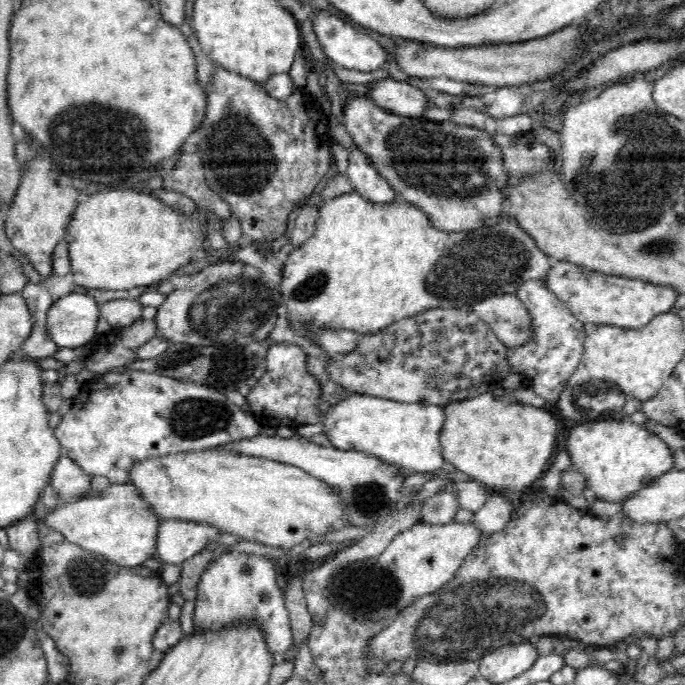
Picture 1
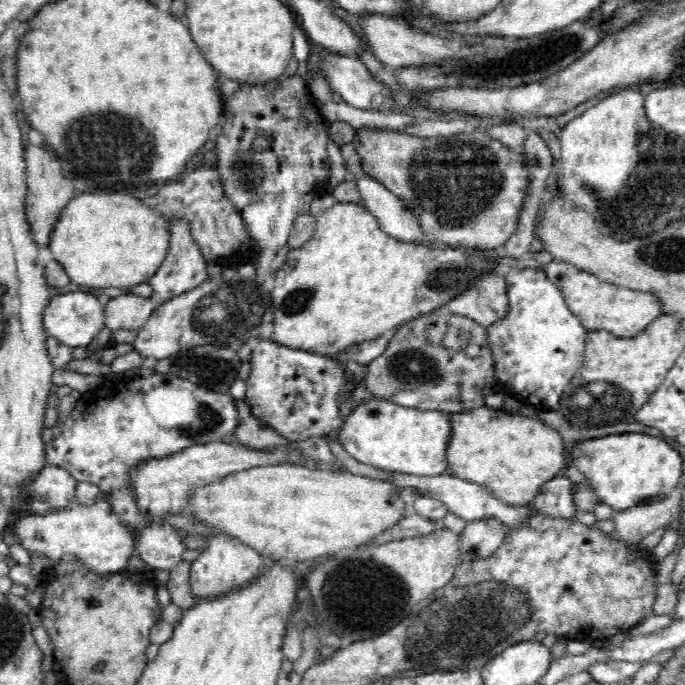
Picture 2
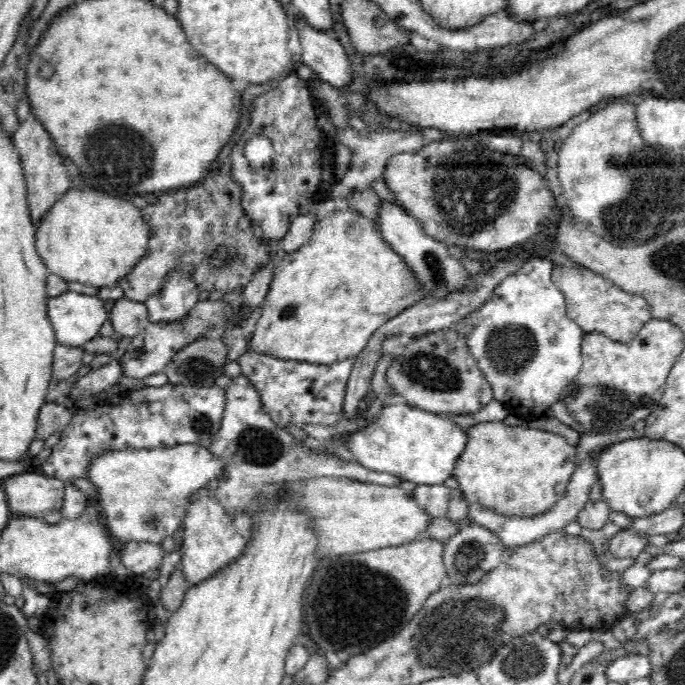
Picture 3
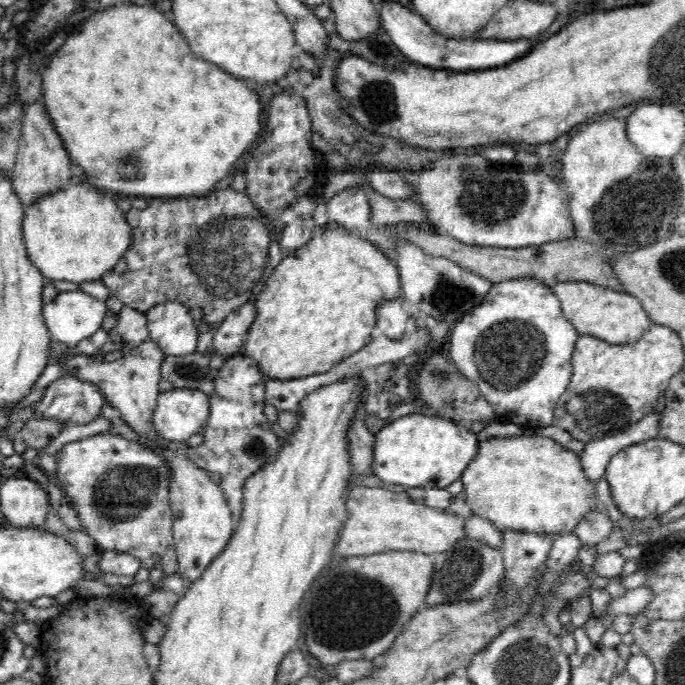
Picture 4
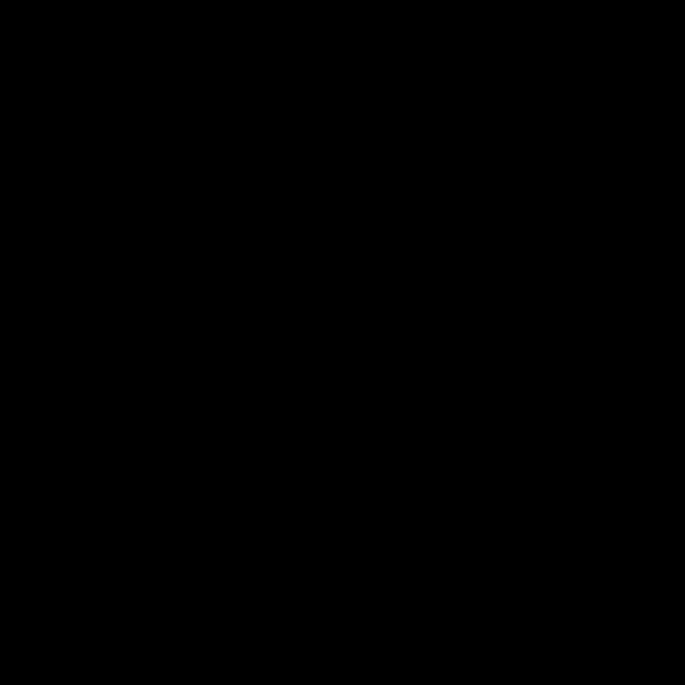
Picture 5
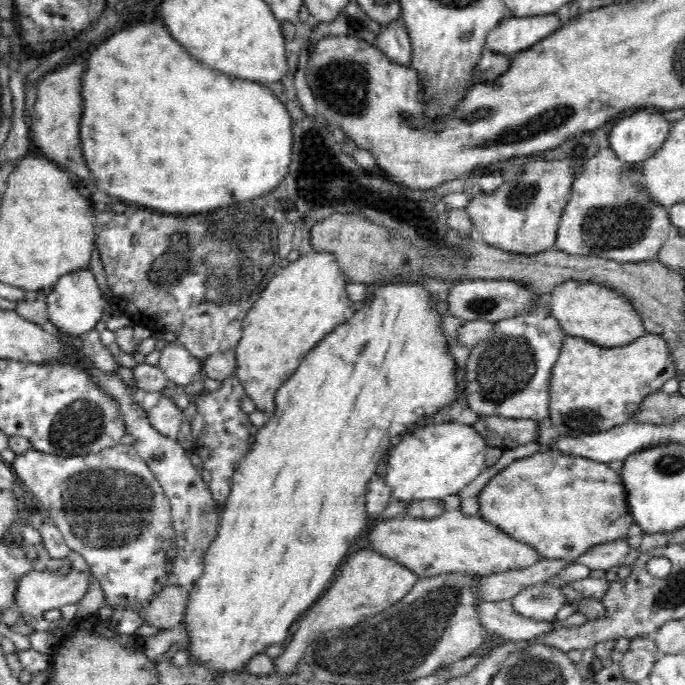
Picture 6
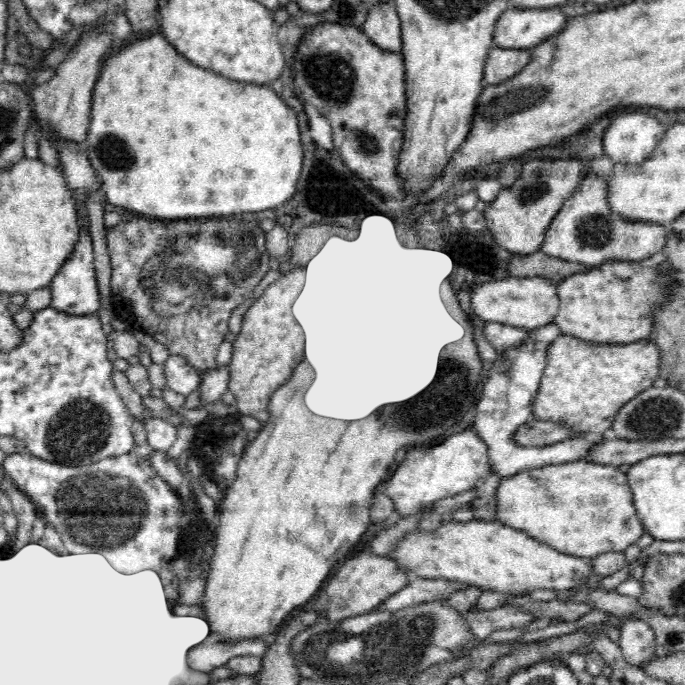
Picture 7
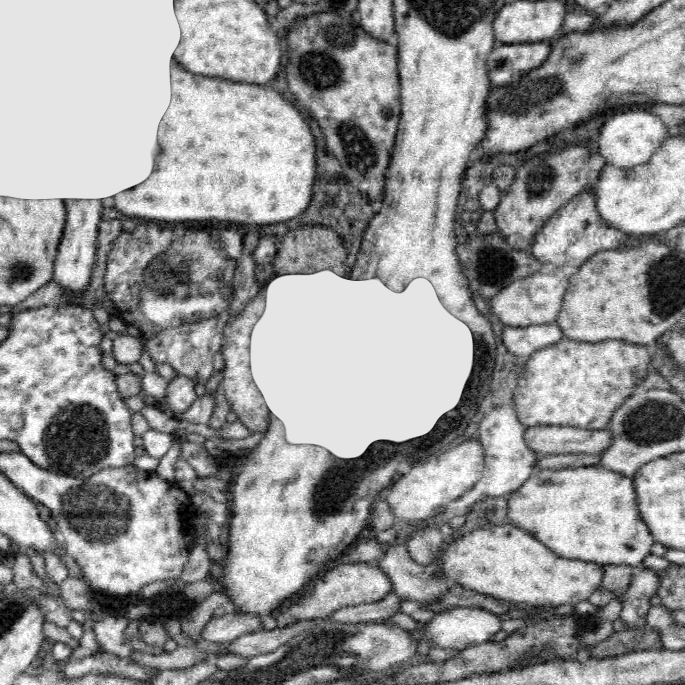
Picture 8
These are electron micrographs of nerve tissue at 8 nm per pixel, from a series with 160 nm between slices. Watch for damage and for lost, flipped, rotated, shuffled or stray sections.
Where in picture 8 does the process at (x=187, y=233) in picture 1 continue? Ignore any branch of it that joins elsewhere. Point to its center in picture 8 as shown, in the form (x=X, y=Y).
(x=12, y=213)

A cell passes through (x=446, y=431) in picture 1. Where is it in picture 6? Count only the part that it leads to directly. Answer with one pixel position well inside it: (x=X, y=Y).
(x=562, y=505)

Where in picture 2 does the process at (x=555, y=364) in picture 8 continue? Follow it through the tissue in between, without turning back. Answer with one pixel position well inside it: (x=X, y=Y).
(x=620, y=374)

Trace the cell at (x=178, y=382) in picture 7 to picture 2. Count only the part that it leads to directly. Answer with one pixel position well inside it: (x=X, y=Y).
(x=185, y=268)

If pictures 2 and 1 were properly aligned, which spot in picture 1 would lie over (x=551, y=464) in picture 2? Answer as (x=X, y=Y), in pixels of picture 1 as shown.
(x=551, y=464)

